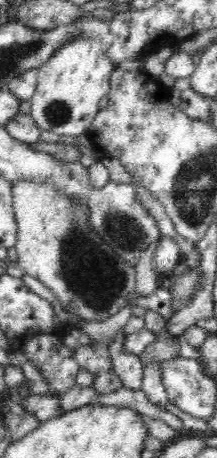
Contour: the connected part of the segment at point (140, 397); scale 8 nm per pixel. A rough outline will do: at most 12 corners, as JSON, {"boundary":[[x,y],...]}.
{"boundary":[[122,386],[97,397],[95,405],[131,408],[174,429],[181,418],[151,403],[142,389]]}

